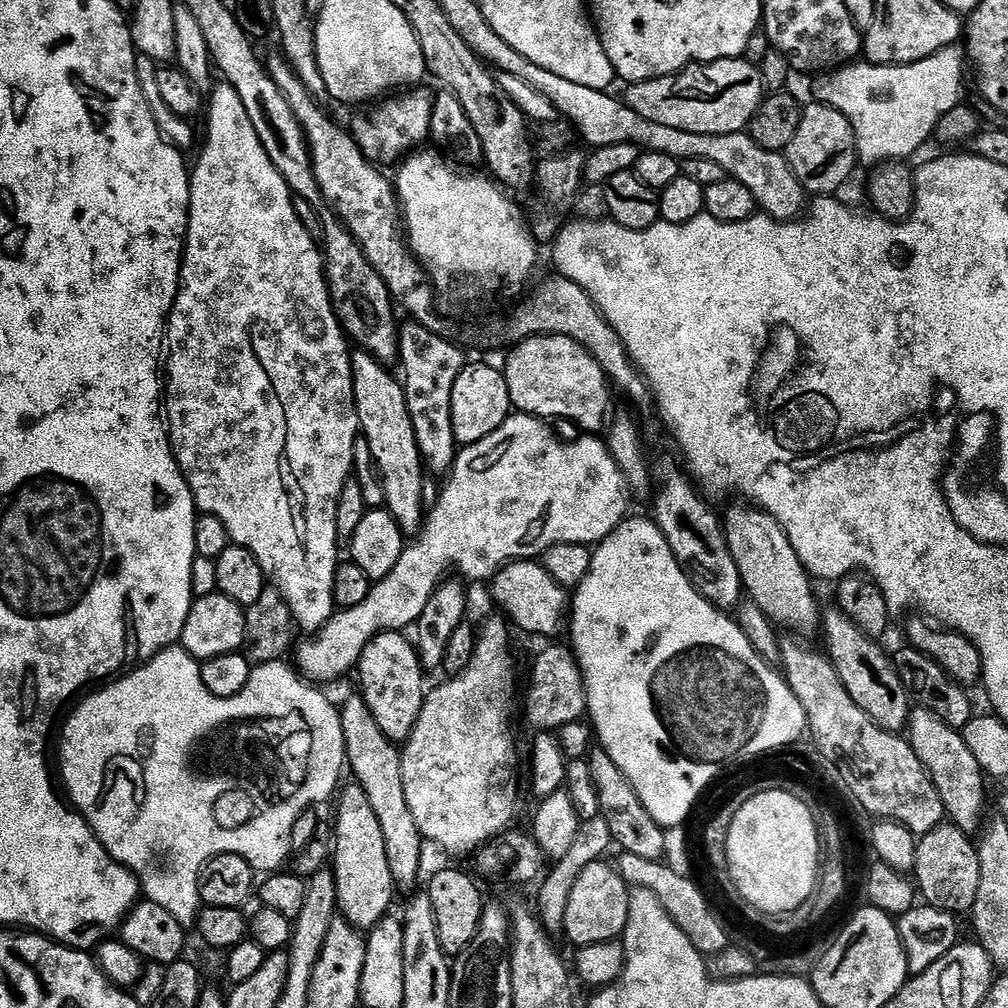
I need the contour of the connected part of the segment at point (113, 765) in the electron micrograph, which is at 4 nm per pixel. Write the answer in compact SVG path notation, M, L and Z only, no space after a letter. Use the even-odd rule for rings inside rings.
M182 646L163 648L158 655L151 656L144 664L133 668L127 676L121 676L112 684L104 685L99 692L93 692L92 695L84 697L67 713L63 721L64 733L61 736L59 733L58 736L58 776L66 789L67 799L87 820L88 825L96 832L102 846L112 855L112 858L136 875L143 895L153 900L158 906L162 906L162 910L174 914L174 918L185 926L197 923L202 907L200 871L206 867L212 857L238 854L260 874L272 874L283 869L287 865L284 863L287 862L288 856L290 860L292 852L292 827L296 825L302 813L316 806L312 804L333 799L341 783L340 775L346 772L340 708L332 705L316 689L319 687L305 682L301 673L293 665L292 669L290 665L284 663L286 662L274 660L256 664L251 669L249 680L240 693L234 697L215 697L203 684L200 673L201 661L195 660ZM156 852L165 852L164 865L161 866L160 872L156 869Z

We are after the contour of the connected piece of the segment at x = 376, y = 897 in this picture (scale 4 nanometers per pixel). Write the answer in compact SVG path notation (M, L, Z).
M355 782L346 784L339 789L338 799L335 801L336 832L334 828L330 867L336 879L336 906L339 915L355 928L367 930L374 927L382 917L389 915L394 877L386 858L382 826L378 826L378 814L374 814L374 806L370 806L366 790L362 790L362 786Z

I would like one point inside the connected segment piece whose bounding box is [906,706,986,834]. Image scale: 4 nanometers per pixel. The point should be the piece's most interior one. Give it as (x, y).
(957, 776)

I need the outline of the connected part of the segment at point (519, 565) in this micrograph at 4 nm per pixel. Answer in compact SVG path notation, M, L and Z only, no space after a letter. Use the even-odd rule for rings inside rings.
M515 560L493 577L492 594L509 621L528 634L554 635L568 610L568 594L545 570L543 563L533 560Z

